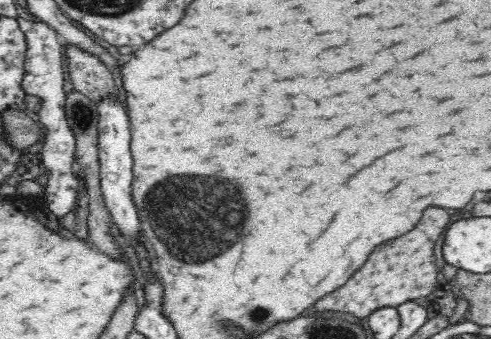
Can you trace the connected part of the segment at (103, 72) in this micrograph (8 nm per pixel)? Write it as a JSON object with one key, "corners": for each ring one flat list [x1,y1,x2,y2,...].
{"corners":[[66,43,66,57,75,91,83,93,95,103,119,93,109,68,101,58,69,43]]}

